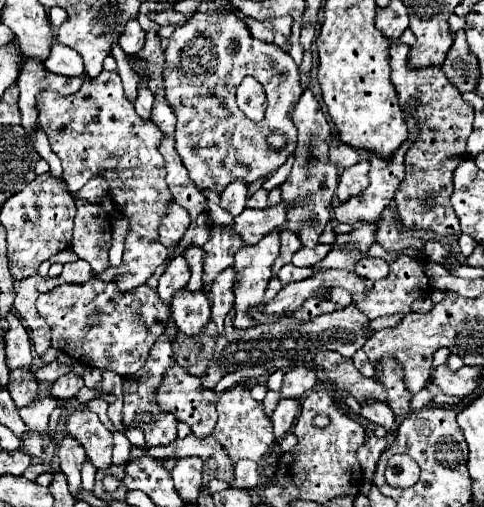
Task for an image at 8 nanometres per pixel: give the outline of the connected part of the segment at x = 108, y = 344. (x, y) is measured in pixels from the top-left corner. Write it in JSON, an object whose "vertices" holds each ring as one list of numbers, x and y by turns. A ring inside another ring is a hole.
{"vertices":[[92,277,86,285,60,285,40,295,36,307,52,329,54,349,60,349,84,367,108,369,120,375,134,375,144,365,154,341,170,319,170,309,156,289,142,285,130,293,118,293,114,281,104,283,98,277]]}

